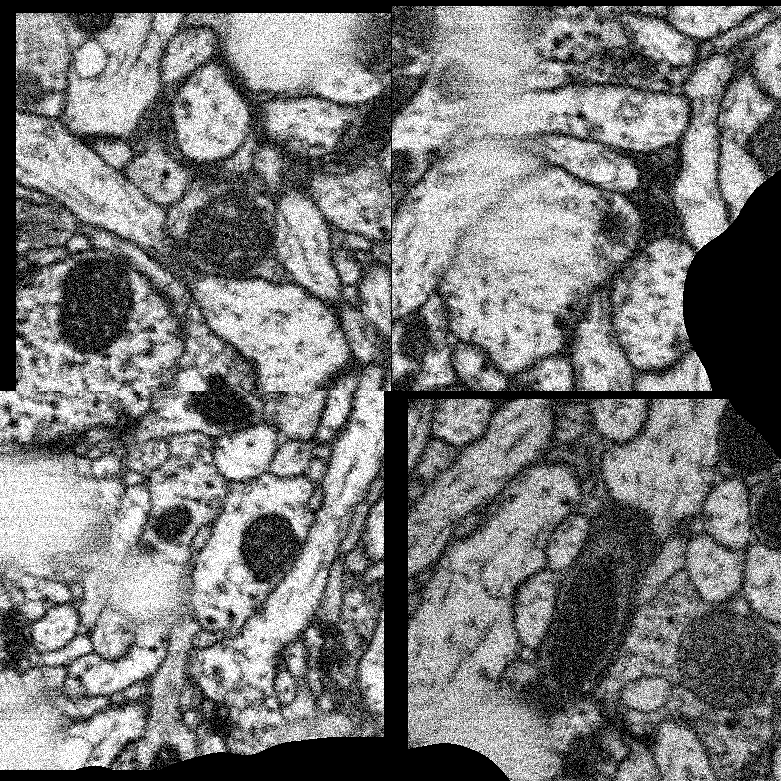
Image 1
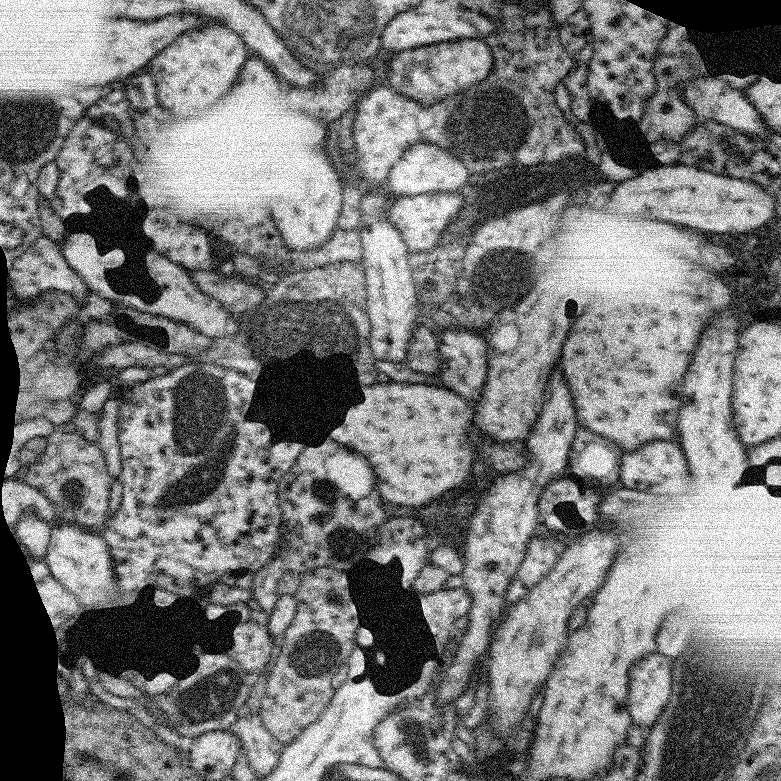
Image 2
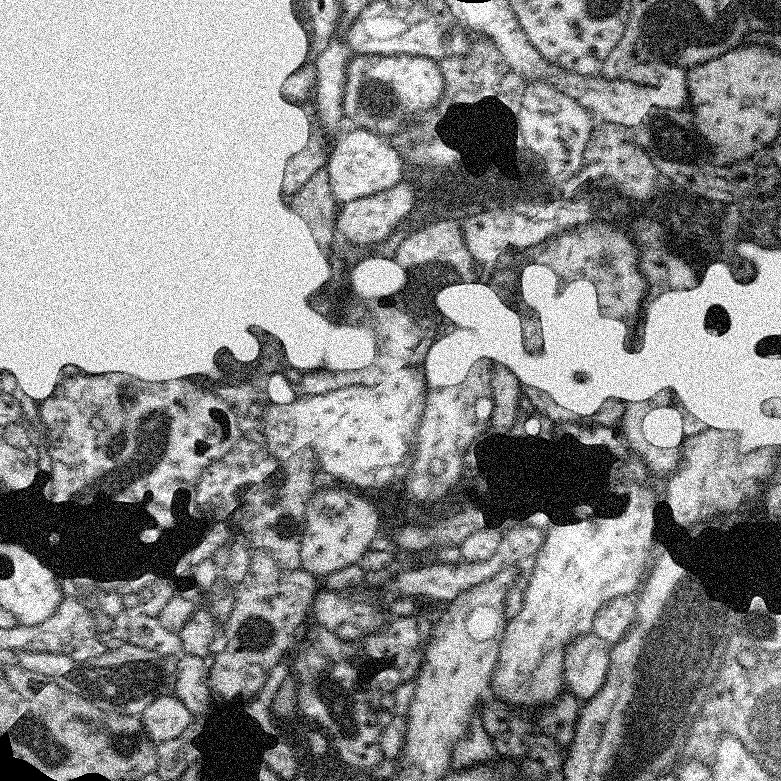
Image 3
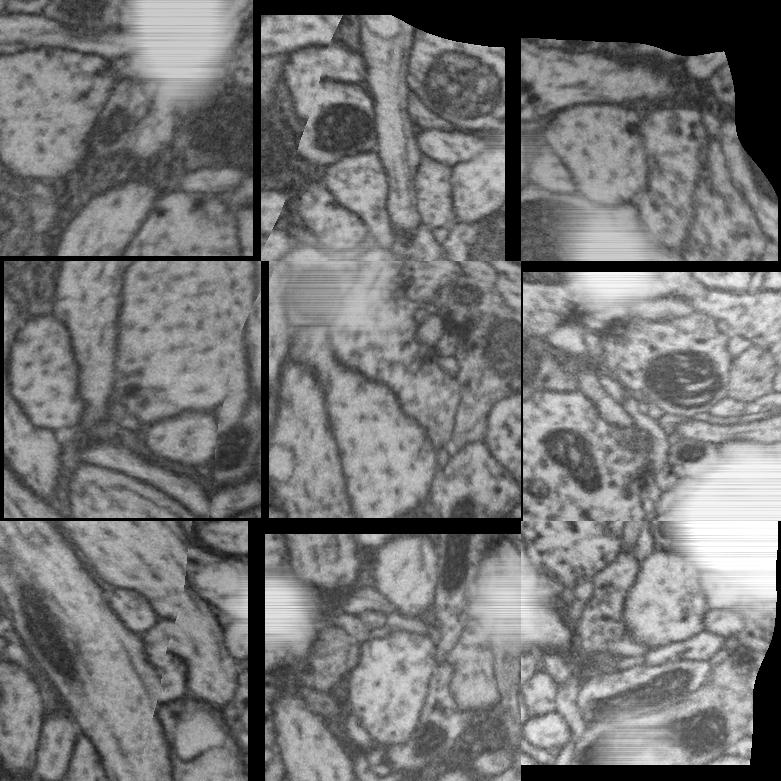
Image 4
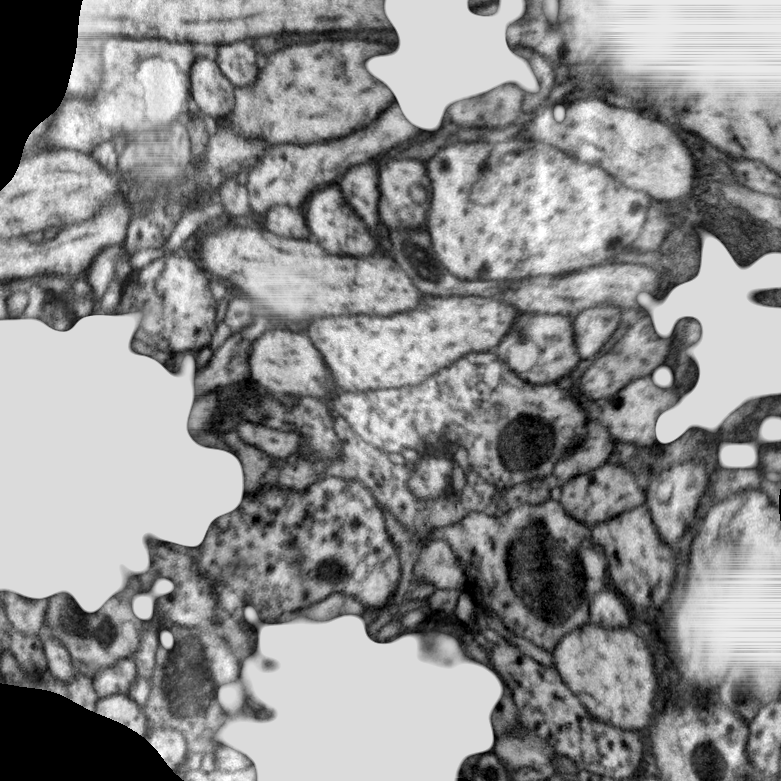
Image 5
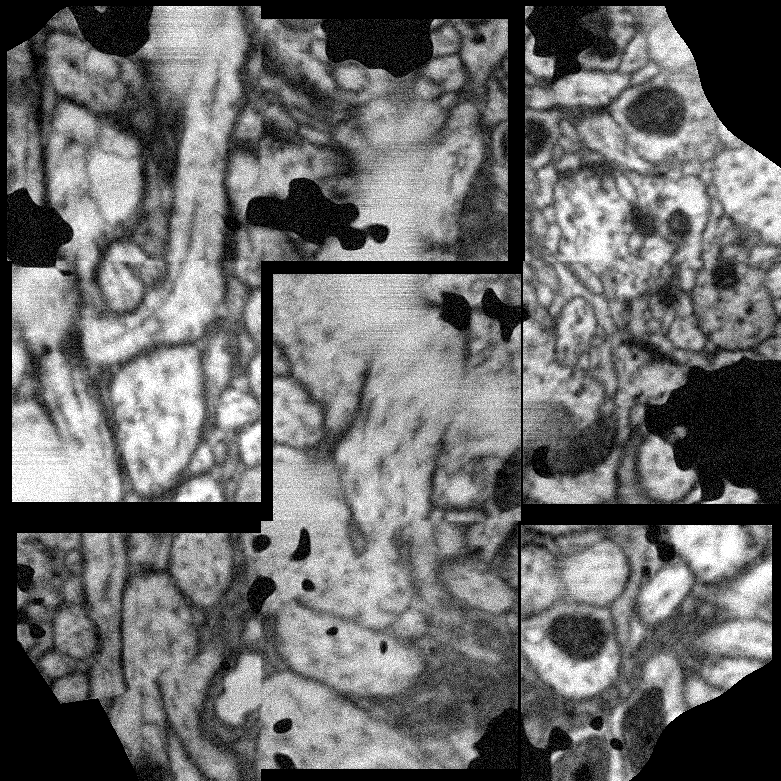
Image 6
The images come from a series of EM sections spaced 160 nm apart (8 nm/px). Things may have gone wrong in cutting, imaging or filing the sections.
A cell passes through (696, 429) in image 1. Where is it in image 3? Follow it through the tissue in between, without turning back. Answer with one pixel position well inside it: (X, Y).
(728, 466)

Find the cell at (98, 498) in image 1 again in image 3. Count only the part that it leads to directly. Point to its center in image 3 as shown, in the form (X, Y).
(200, 632)

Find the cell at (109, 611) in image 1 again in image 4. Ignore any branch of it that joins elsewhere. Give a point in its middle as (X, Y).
(539, 692)

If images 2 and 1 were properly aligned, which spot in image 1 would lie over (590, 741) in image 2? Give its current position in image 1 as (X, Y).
(466, 649)

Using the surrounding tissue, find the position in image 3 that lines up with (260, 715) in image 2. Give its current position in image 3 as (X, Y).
(202, 694)

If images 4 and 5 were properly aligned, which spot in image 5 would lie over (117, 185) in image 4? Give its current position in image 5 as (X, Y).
(674, 153)

